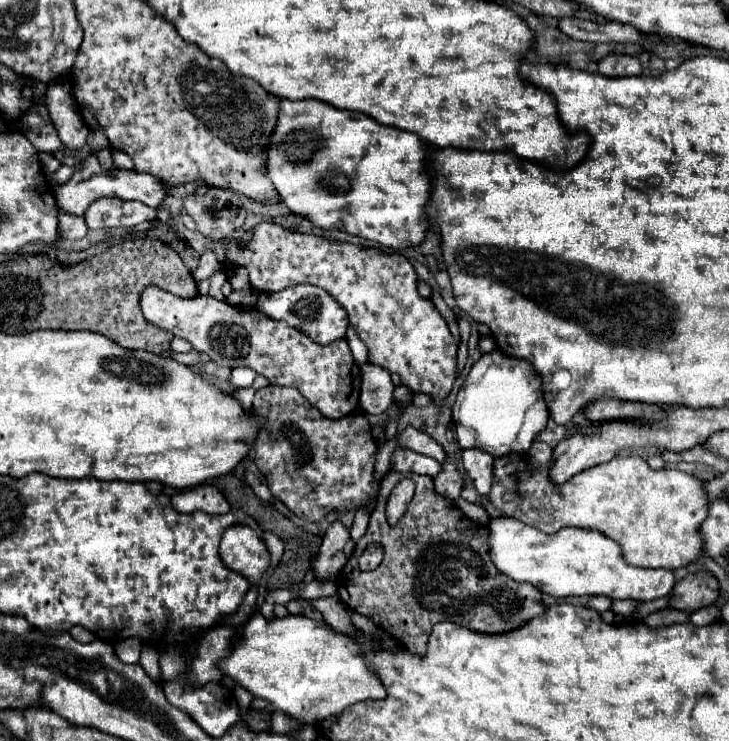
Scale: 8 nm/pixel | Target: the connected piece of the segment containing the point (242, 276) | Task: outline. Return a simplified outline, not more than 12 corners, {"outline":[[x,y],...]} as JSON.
{"outline":[[233,267],[229,283],[233,289],[249,289],[245,285],[247,269]]}

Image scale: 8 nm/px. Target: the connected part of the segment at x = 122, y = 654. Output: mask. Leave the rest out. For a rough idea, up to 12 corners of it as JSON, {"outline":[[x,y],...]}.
{"outline":[[139,639],[115,645],[117,657],[127,664],[139,662]]}

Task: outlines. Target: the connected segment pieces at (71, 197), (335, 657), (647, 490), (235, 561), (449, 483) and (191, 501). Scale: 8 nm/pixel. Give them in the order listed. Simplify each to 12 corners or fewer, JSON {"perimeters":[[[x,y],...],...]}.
{"perimeters":[[[95,155],[59,185],[57,207],[84,215],[95,199],[135,199],[151,209],[171,193],[153,175],[105,171]],[[255,613],[221,669],[303,725],[387,697],[351,635]],[[525,453],[489,499],[545,533],[595,529],[643,569],[703,555],[705,481],[615,457],[563,485]],[[247,525],[221,539],[223,563],[259,585],[271,555]],[[447,457],[439,475],[435,491],[457,501],[463,489],[457,461]],[[213,485],[177,493],[179,513],[229,513],[229,503]]]}

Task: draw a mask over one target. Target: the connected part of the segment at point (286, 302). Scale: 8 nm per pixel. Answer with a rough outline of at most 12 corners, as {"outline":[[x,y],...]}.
{"outline":[[325,289],[261,293],[257,309],[329,345],[347,311]]}

